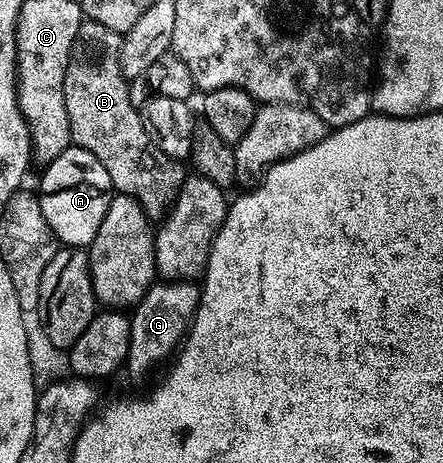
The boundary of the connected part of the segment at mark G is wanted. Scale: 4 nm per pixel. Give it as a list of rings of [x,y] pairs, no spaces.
[[[156,281],[141,302],[135,304],[129,315],[129,353],[125,364],[125,371],[133,378],[145,378],[162,359],[170,360],[180,350],[199,309],[200,290],[195,281]]]

